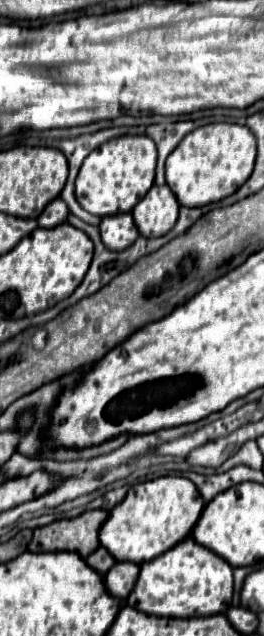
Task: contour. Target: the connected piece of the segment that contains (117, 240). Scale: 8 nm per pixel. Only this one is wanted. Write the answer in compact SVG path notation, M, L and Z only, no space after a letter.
M131 213L103 217L99 229L101 229L101 239L103 239L105 247L111 251L123 251L129 245L133 245L135 239L139 237Z

